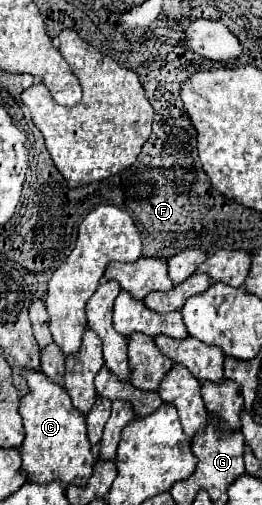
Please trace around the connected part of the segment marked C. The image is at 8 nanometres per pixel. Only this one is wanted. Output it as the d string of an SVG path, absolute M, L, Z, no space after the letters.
M23 372L27 384L29 384L29 394L21 398L19 404L19 412L23 416L23 426L25 426L25 440L19 448L21 454L21 468L27 474L29 482L53 482L59 480L63 484L75 484L75 486L83 486L87 484L91 472L93 472L93 464L95 458L91 454L91 444L87 440L87 432L85 432L85 416L73 408L69 394L55 382L51 382L47 376L43 376L43 372Z

